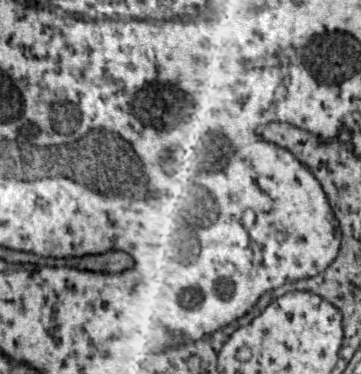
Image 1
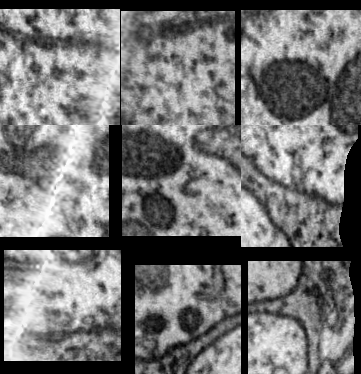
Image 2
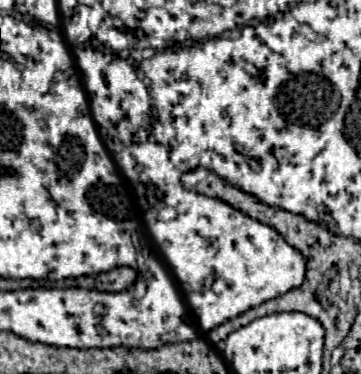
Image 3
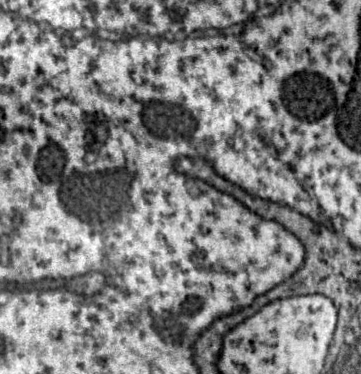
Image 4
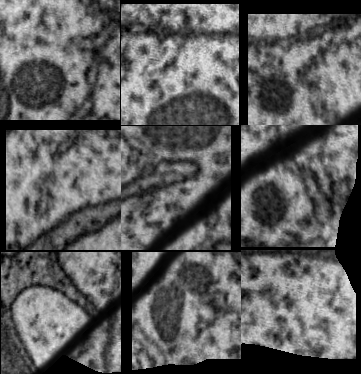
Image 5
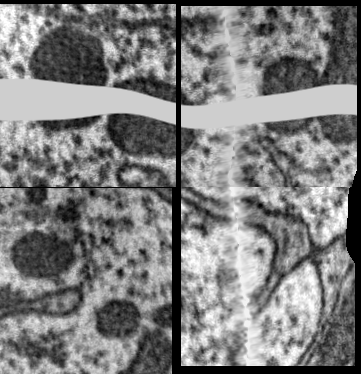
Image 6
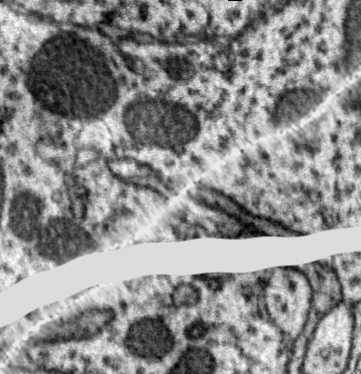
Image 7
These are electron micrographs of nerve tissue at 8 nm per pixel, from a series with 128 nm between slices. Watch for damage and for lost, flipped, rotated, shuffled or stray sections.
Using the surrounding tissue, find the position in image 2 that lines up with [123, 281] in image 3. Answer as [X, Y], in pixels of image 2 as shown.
[76, 258]

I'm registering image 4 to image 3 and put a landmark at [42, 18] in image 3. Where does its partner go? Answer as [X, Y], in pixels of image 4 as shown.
[24, 12]

